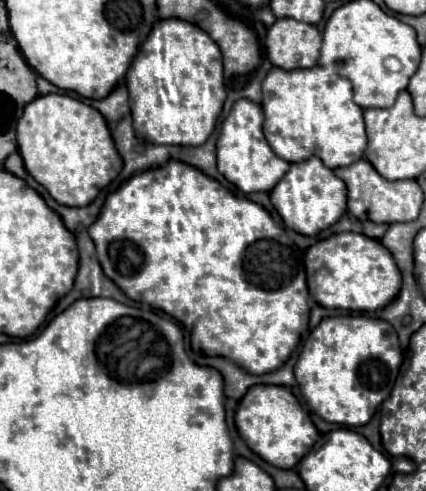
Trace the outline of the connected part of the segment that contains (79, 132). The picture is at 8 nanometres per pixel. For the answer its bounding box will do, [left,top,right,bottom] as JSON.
[17,94,123,206]

